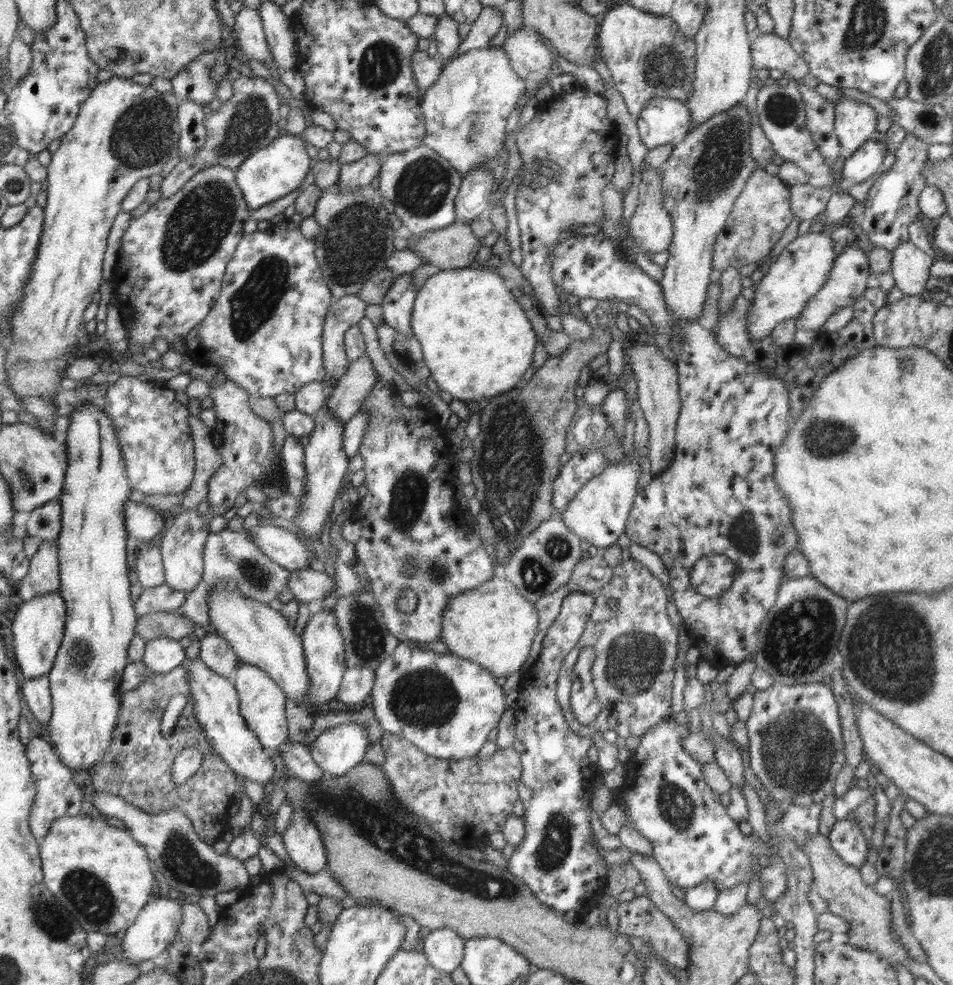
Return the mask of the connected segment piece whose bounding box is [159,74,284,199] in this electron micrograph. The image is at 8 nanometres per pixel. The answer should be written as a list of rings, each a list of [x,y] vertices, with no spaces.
[[[238,74],[232,82],[232,98],[230,102],[222,102],[216,114],[210,114],[203,120],[206,128],[206,142],[197,155],[180,158],[178,164],[170,170],[161,182],[159,188],[161,198],[172,198],[186,182],[198,171],[207,166],[218,164],[235,171],[237,167],[251,154],[268,146],[284,132],[278,126],[280,120],[280,98],[275,89],[266,80],[260,77],[248,78]]]

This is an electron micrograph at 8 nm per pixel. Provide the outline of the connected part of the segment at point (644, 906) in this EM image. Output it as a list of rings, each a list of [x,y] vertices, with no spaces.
[[[645,895],[634,897],[630,901],[618,903],[616,906],[619,918],[617,932],[629,936],[643,938],[653,948],[657,956],[662,956],[666,962],[670,962],[678,969],[685,969],[689,965],[690,943],[687,938],[678,930],[669,916],[662,914],[661,910]]]

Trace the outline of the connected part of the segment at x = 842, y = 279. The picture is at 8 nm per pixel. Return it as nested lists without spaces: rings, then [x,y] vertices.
[[[847,245],[840,254],[836,255],[824,286],[810,298],[795,319],[795,328],[807,328],[807,330],[821,329],[821,326],[837,311],[844,307],[852,306],[862,293],[867,289],[866,280],[871,275],[867,253],[859,247]]]

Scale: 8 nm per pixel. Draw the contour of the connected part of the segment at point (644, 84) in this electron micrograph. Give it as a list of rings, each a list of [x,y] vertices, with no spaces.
[[[628,3],[606,11],[600,17],[597,34],[599,55],[610,71],[614,85],[630,112],[637,120],[642,114],[644,106],[648,106],[654,98],[666,98],[682,103],[688,102],[694,96],[694,74],[696,74],[696,47],[695,40],[682,34],[682,31],[667,16],[642,12]]]

